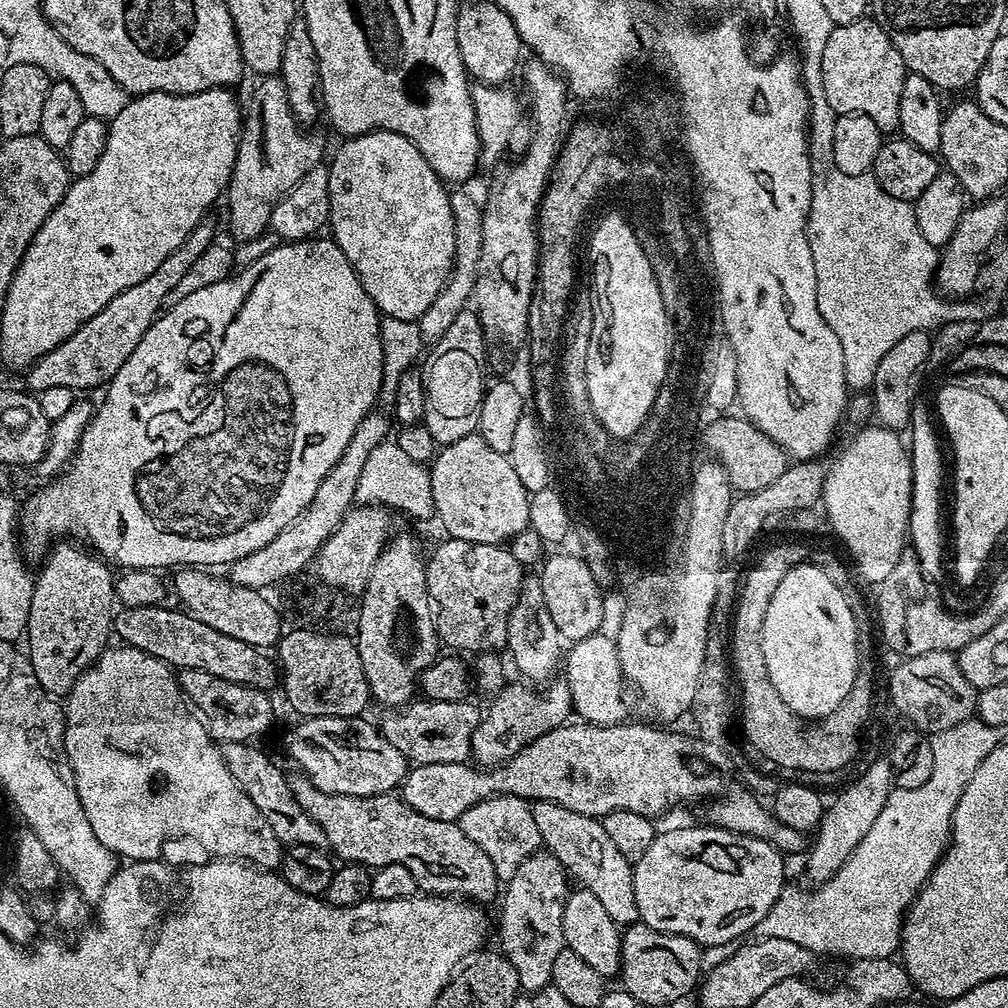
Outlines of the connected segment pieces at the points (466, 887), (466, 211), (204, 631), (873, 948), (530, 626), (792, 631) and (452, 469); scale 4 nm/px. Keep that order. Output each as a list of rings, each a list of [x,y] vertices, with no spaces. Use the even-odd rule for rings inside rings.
[[[302,774],[291,777],[298,806],[322,826],[326,845],[341,861],[363,865],[369,870],[397,864],[414,874],[421,893],[455,896],[469,902],[497,899],[498,881],[494,862],[466,834],[459,823],[438,822],[418,814],[396,794],[386,796],[343,796],[318,790]]]
[[[464,190],[453,191],[450,195],[450,214],[454,214],[454,262],[452,272],[448,275],[447,282],[438,290],[434,302],[422,314],[418,321],[420,333],[425,345],[431,346],[446,334],[446,329],[458,319],[458,314],[462,314],[473,299],[476,290],[476,279],[478,278],[478,261],[482,259],[482,218],[484,209],[481,201],[475,200]]]
[[[160,604],[124,608],[115,617],[114,632],[121,636],[123,643],[129,648],[137,648],[158,657],[162,662],[171,664],[173,669],[193,668],[206,670],[206,674],[214,674],[217,678],[226,678],[226,682],[238,682],[242,686],[257,688],[263,692],[272,690],[282,680],[282,673],[277,661],[272,660],[267,651],[255,648],[250,642],[242,642],[238,638],[230,638],[230,634],[222,634],[214,630],[214,626],[206,626],[206,622],[198,622],[189,614],[176,608],[164,608]]]
[[[973,718],[962,722],[958,726],[950,726],[950,730],[938,730],[931,733],[930,750],[934,750],[934,774],[930,774],[926,786],[914,786],[914,790],[902,790],[893,787],[892,793],[886,798],[886,806],[882,806],[882,814],[878,814],[878,818],[874,821],[874,826],[870,826],[866,838],[862,838],[862,842],[858,842],[858,846],[854,850],[854,854],[850,854],[850,858],[846,858],[846,862],[838,870],[838,874],[834,874],[834,878],[830,878],[826,883],[813,887],[813,892],[800,892],[800,888],[796,884],[789,883],[778,898],[778,902],[774,902],[774,906],[770,906],[770,914],[766,914],[766,918],[762,918],[762,922],[758,922],[758,926],[754,926],[751,935],[756,938],[784,938],[787,941],[796,942],[799,946],[805,947],[806,950],[815,953],[817,957],[823,956],[848,956],[849,961],[854,960],[887,960],[897,955],[900,946],[900,935],[904,929],[904,917],[908,915],[908,907],[912,905],[913,900],[920,893],[920,888],[928,881],[928,876],[934,870],[934,866],[940,861],[944,855],[945,848],[950,843],[952,834],[952,815],[958,806],[958,798],[962,798],[962,790],[966,790],[966,786],[970,782],[970,778],[974,778],[974,770],[978,770],[978,766],[982,766],[982,762],[986,758],[986,754],[990,754],[990,750],[994,750],[999,744],[1005,743],[1005,729],[998,726],[990,726],[986,722],[982,722],[979,718]]]
[[[525,579],[520,587],[520,596],[510,610],[507,655],[512,655],[513,666],[525,676],[521,676],[525,681],[540,686],[557,675],[558,667],[562,662],[560,647],[562,641],[558,634],[558,626],[554,626],[554,621],[550,618],[550,610],[546,610],[539,579]]]
[[[811,562],[794,566],[793,569],[789,570],[785,578],[782,579],[782,582],[775,587],[774,594],[771,595],[770,604],[766,609],[765,621],[762,624],[762,654],[766,654],[766,670],[770,670],[770,682],[774,682],[774,690],[778,690],[778,698],[782,698],[782,702],[786,702],[786,706],[790,706],[790,710],[794,714],[798,714],[809,722],[815,722],[821,720],[823,716],[834,714],[834,710],[838,710],[838,706],[842,706],[843,700],[850,693],[850,688],[854,685],[856,672],[859,669],[862,651],[856,645],[856,640],[857,633],[854,616],[842,590],[830,580],[830,576],[825,571],[818,570],[818,566]]]
[[[478,434],[458,438],[458,442],[443,445],[437,451],[430,464],[432,474],[432,489],[434,490],[434,506],[440,524],[447,535],[454,540],[478,542],[479,544],[507,545],[515,541],[520,533],[528,528],[530,493],[518,479],[514,466],[510,466],[507,455],[486,446],[486,442]]]

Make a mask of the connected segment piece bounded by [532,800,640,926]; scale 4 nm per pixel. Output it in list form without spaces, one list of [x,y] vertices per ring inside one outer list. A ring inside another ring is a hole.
[[[549,800],[535,801],[532,813],[534,823],[538,825],[541,845],[562,862],[569,877],[598,898],[598,903],[615,924],[627,926],[637,923],[640,915],[638,902],[634,902],[633,861],[622,858],[622,853],[614,847],[614,841],[606,835],[603,823],[597,817],[574,814],[574,810],[566,810],[566,806],[558,806]]]

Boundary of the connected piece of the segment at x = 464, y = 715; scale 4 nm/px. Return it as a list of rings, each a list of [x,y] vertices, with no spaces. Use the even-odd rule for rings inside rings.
[[[413,699],[411,702],[388,710],[381,720],[378,720],[380,733],[407,758],[413,765],[433,764],[434,762],[465,763],[472,754],[472,739],[478,726],[482,712],[478,707],[468,704],[467,699],[426,700]]]

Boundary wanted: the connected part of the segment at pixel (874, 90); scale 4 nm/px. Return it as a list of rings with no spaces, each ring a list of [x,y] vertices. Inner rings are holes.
[[[865,18],[833,27],[826,41],[826,50],[822,53],[822,86],[826,90],[826,102],[830,102],[837,114],[862,114],[873,120],[881,133],[895,133],[900,127],[898,102],[902,98],[905,75],[902,54],[898,54],[875,20]]]

